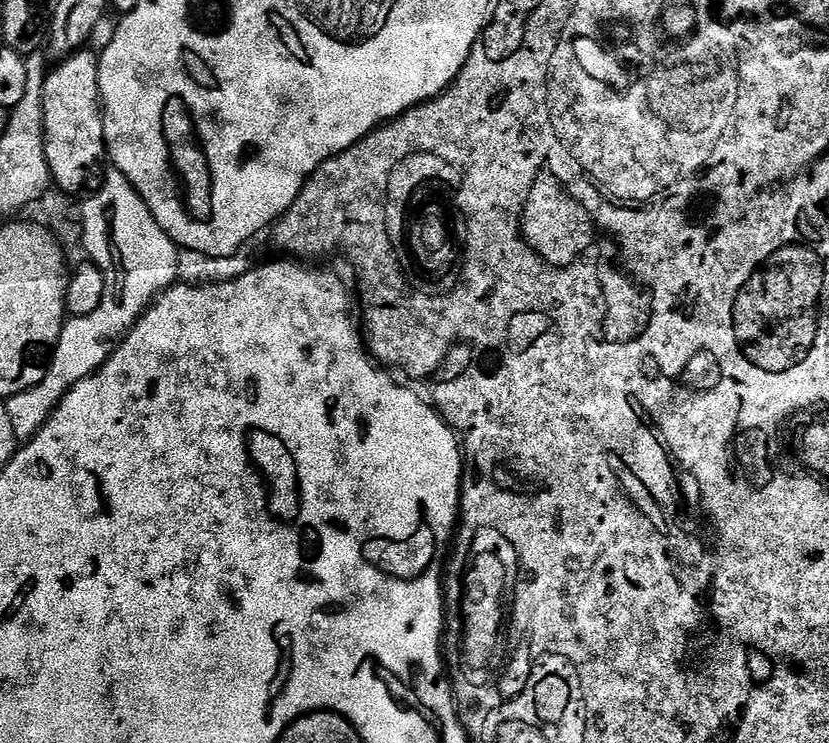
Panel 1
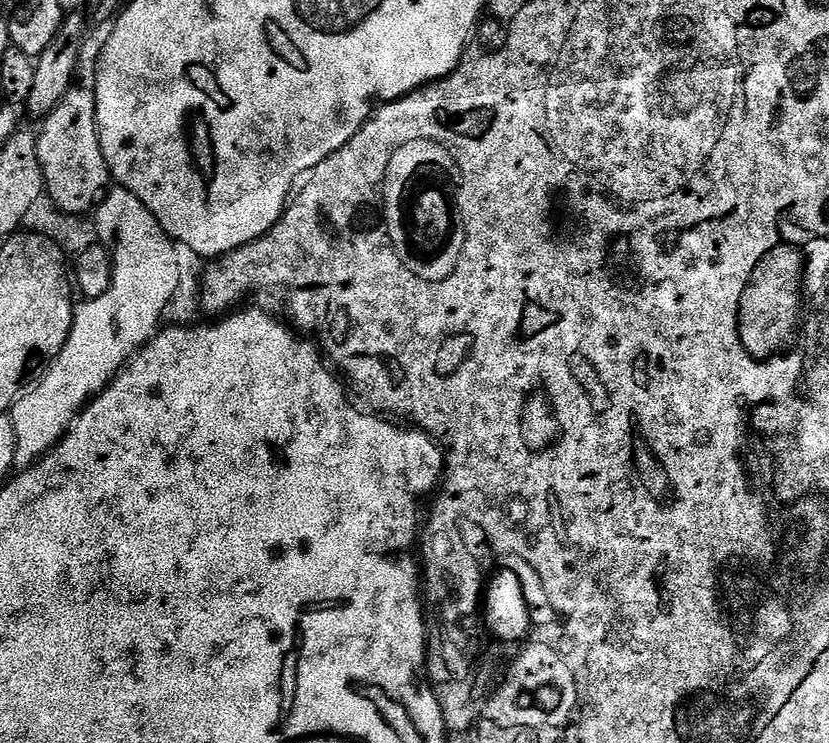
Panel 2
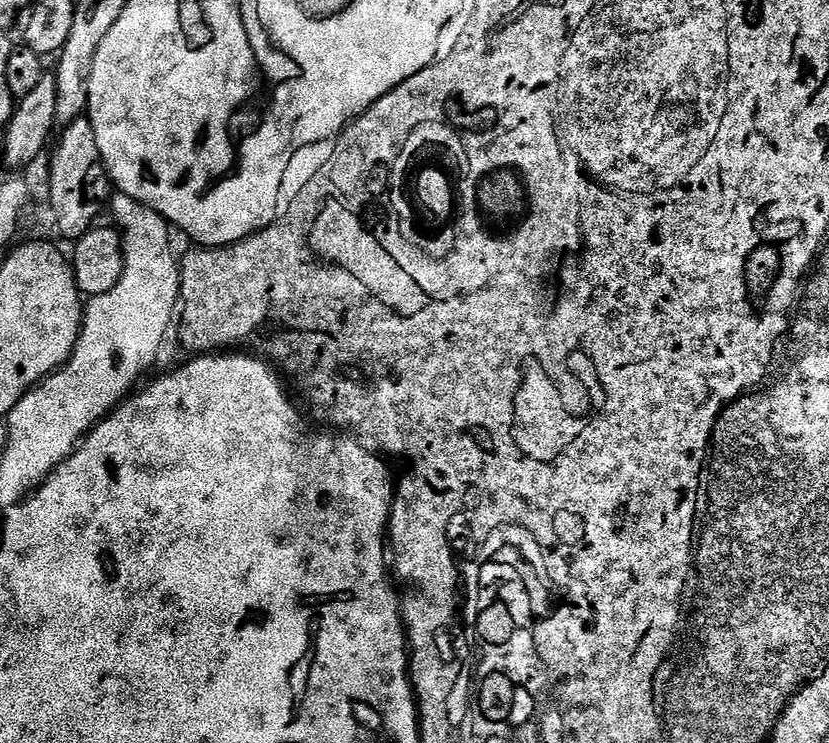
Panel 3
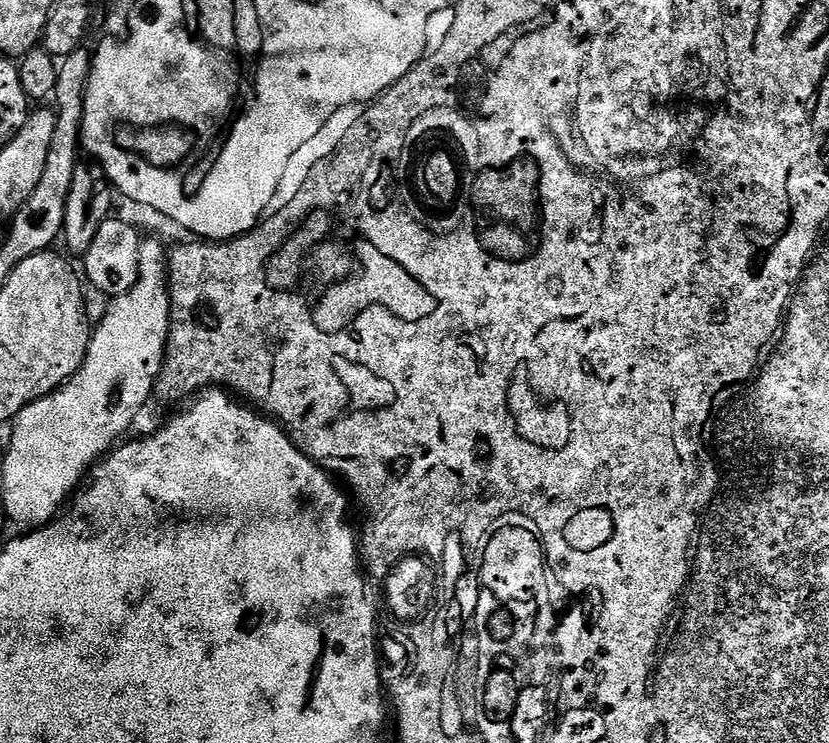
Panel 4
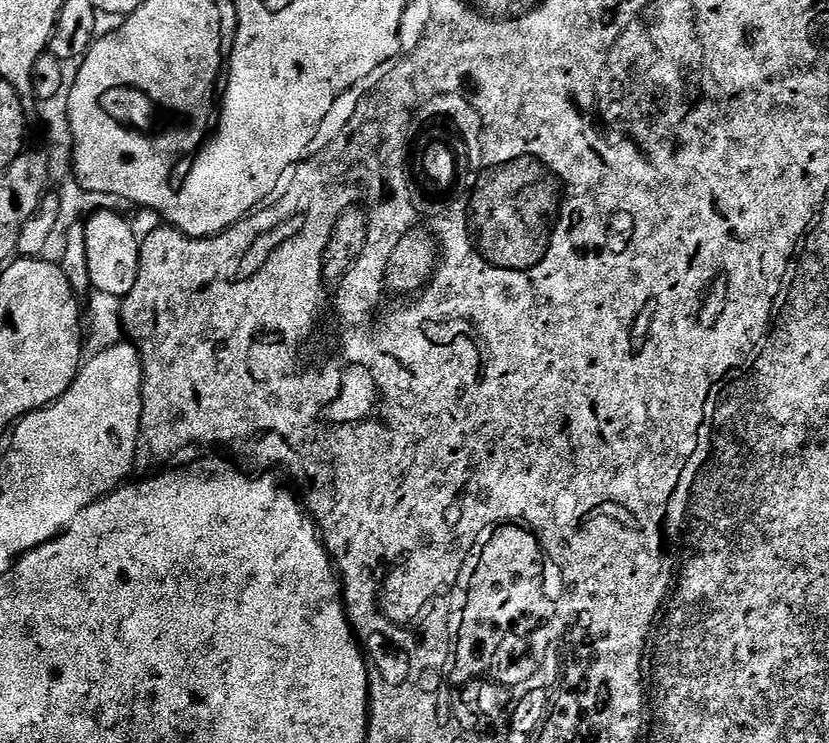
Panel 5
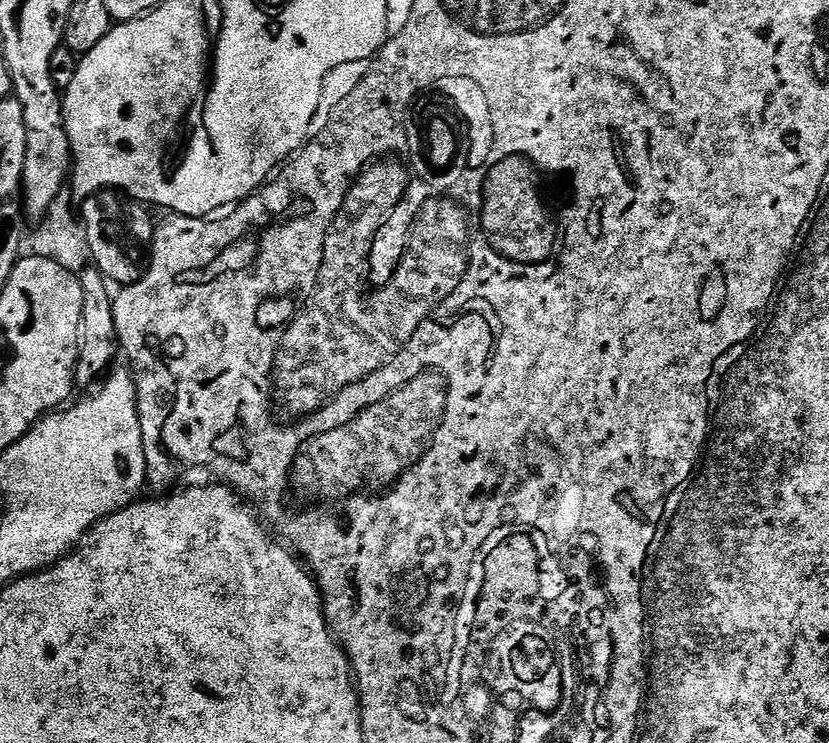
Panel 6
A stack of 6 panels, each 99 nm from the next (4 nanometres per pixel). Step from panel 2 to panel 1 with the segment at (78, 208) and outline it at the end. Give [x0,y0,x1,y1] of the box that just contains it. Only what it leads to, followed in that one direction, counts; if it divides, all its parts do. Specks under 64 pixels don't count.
[44,52,106,194]

